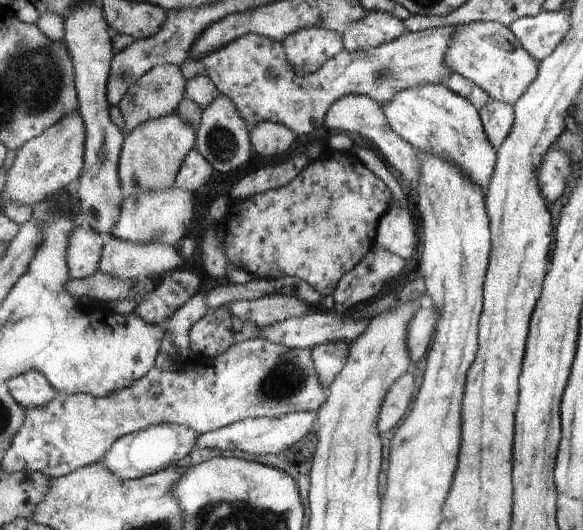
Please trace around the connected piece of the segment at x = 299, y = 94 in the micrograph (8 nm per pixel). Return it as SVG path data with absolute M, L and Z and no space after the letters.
M456 26L437 27L408 32L368 51L349 52L345 49L316 73L298 71L290 63L283 43L256 33L236 39L200 61L218 91L236 105L250 128L259 123L281 123L296 135L308 135L325 125L330 107L347 95L365 95L386 105L398 95L398 91L428 83L445 83L453 72L450 63L446 63L446 55L454 43L454 31Z

